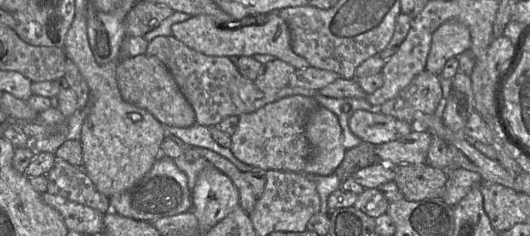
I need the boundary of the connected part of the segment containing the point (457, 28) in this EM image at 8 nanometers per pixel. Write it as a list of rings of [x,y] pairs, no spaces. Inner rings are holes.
[[[448,20],[434,31],[427,56],[425,70],[440,75],[446,61],[457,58],[470,49],[471,36],[468,27],[458,20]]]

